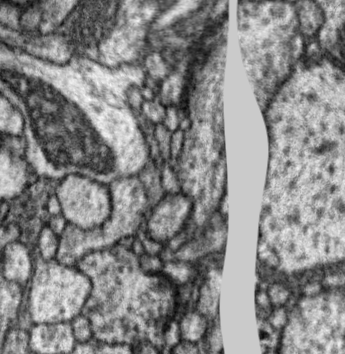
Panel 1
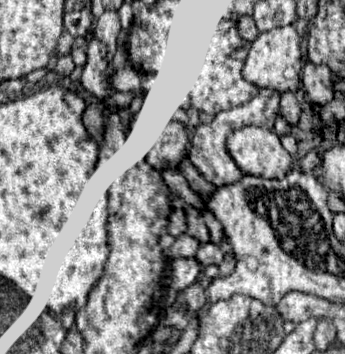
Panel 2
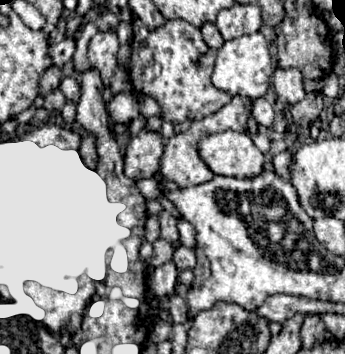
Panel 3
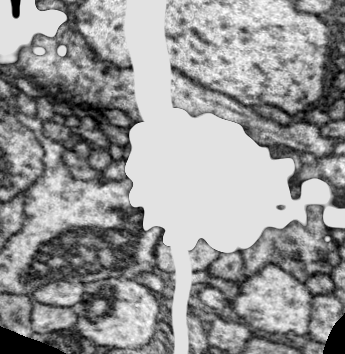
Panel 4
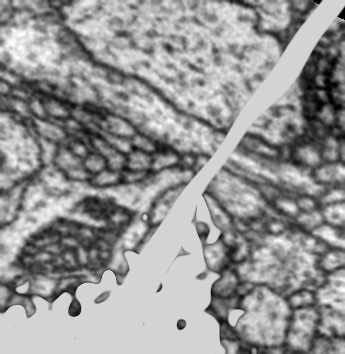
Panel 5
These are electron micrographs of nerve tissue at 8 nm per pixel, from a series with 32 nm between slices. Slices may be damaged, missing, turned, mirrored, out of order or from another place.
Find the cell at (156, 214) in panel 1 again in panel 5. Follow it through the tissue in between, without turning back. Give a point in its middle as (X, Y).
(239, 198)

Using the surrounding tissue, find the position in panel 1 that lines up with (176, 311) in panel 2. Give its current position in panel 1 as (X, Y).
(176, 50)

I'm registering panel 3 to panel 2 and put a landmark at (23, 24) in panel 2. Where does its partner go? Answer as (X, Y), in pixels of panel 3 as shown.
(4, 61)

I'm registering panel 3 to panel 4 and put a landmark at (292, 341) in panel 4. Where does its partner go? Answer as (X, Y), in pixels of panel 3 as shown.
(271, 38)

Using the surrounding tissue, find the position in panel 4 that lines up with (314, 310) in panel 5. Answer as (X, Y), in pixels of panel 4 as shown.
(334, 298)

